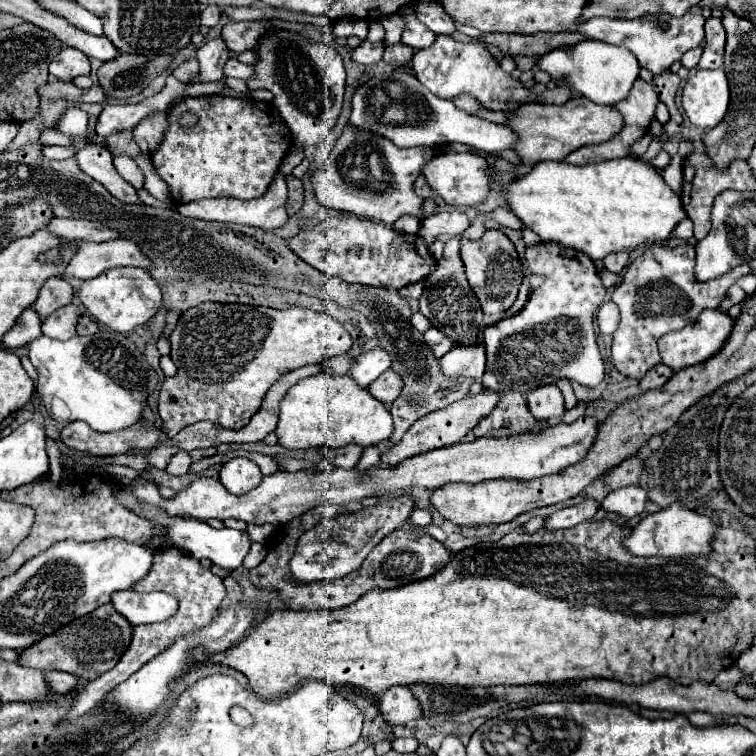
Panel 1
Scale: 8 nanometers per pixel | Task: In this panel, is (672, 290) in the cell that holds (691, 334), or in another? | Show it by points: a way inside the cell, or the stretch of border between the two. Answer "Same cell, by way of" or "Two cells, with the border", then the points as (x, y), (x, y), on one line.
Two cells, with the border (661, 364), (657, 342), (664, 335), (683, 329), (686, 325), (691, 325), (694, 321), (698, 320), (698, 317), (706, 309), (719, 308)

